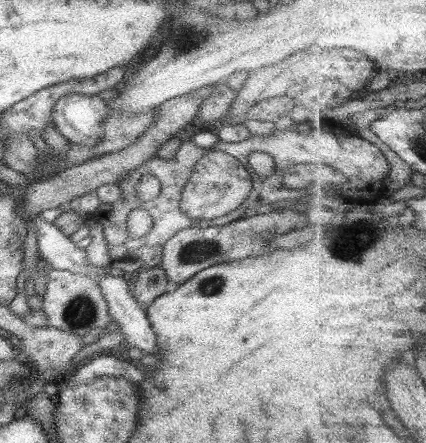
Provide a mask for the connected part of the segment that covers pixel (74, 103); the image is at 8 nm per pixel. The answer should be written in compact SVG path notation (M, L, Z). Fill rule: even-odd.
M68 94L52 104L51 118L61 139L91 149L101 137L101 125L108 111L106 102L98 95Z

